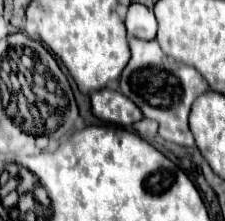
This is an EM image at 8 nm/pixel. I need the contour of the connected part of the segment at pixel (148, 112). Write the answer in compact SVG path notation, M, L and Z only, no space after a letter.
M129 38L131 60L121 74L121 92L133 100L145 118L159 122L159 134L179 146L193 146L193 134L187 124L191 104L197 96L209 90L207 80L191 66L169 58L157 40Z

